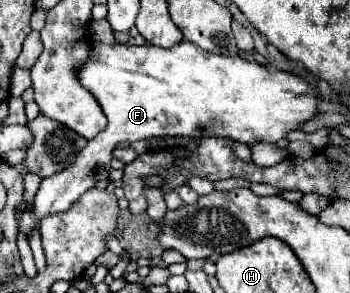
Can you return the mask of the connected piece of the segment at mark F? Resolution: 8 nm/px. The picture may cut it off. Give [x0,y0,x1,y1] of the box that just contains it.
[21,41,321,235]

